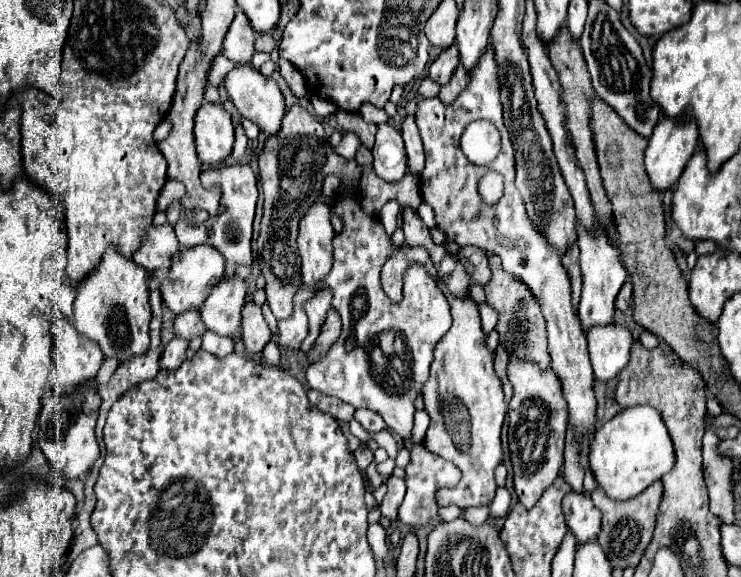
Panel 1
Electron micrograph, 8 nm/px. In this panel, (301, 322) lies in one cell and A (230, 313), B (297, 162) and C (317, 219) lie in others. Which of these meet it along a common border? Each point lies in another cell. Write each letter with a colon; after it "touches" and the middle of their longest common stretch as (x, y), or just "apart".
A: apart
B: touches (294, 304)
C: touches (308, 287)

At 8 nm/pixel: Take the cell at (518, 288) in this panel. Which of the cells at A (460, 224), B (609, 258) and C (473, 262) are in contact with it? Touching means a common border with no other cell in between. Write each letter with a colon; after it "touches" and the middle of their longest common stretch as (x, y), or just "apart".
A: touches (534, 296)
B: apart
C: touches (490, 271)

